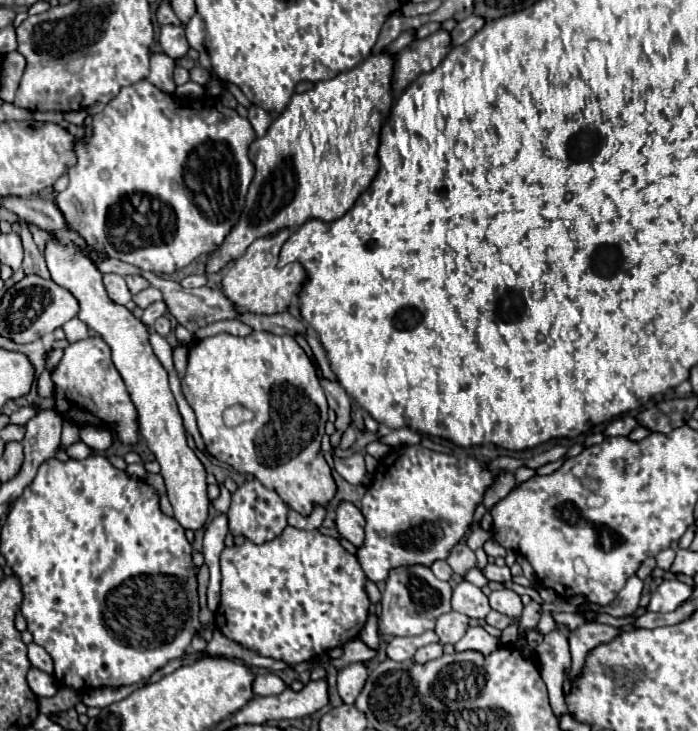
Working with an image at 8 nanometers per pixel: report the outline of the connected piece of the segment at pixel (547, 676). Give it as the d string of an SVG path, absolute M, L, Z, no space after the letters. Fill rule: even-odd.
M551 631L543 637L543 643L537 647L539 657L539 671L549 689L549 701L555 715L563 715L565 701L563 701L563 671L571 665L569 645L567 645L567 631Z

